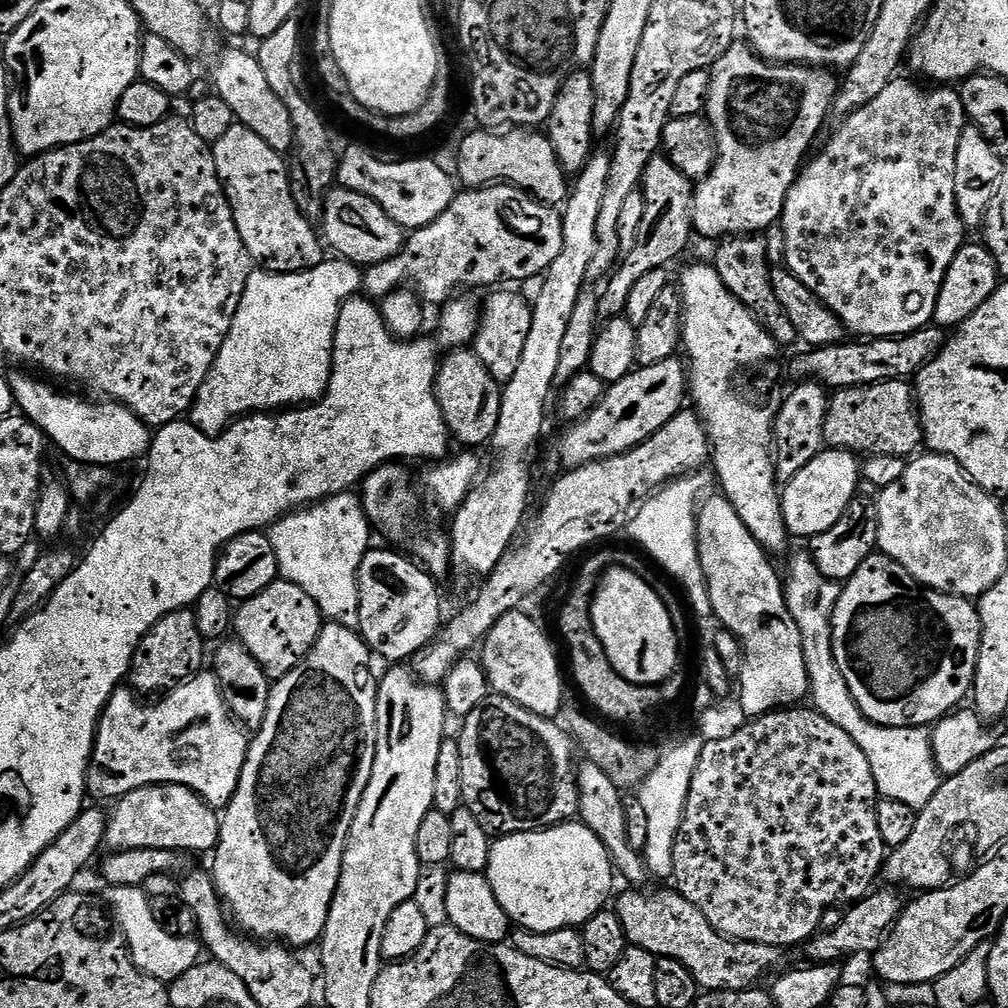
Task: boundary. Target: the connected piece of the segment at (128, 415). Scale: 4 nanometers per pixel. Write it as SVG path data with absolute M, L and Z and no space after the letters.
M16 370L20 372L11 373L10 379L12 389L14 390L14 398L16 399L17 409L27 419L31 420L49 441L52 440L65 452L69 457L69 461L77 464L98 464L101 466L117 466L116 464L124 464L127 460L143 461L148 454L148 448L152 444L154 435L153 429L142 423L138 417L132 413L129 408L125 408L123 404L115 402L100 402L104 404L95 404L92 400L83 400L80 396L67 396L64 392L59 392L56 388L51 388L43 379L35 380L32 375L24 370Z

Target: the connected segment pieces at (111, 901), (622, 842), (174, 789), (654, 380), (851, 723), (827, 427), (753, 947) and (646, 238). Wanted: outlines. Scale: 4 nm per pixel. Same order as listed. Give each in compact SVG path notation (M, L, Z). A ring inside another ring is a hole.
M109 887L107 907L114 913L114 920L120 924L122 935L126 941L127 951L143 972L165 982L174 981L179 975L186 973L191 967L202 960L202 945L199 939L191 936L178 936L172 930L164 929L156 921L156 912L152 909L153 901L139 888ZM116 911L116 916L115 912ZM120 923L120 924L119 924ZM201 952L201 955L200 955Z
M584 762L577 767L576 781L580 790L579 823L584 824L606 846L608 857L612 859L612 867L629 880L629 885L640 886L644 879L649 879L650 873L644 865L644 857L630 846L630 838L626 832L626 810L624 809L625 793L617 786L609 776L602 771L602 766L591 762Z
M151 784L145 788L134 790L130 794L121 796L115 801L108 818L108 829L104 844L112 852L125 852L126 850L170 850L181 854L188 852L211 853L220 842L220 816L217 809L204 801L194 790L181 784Z
M680 358L645 368L637 367L617 384L607 385L604 397L588 411L588 415L565 427L568 429L561 434L556 444L556 456L560 459L561 469L577 468L595 460L620 456L646 442L655 432L662 430L670 418L680 413L689 392L690 372L685 361Z
M804 550L793 556L790 574L786 576L785 600L802 638L802 650L808 667L811 707L830 718L834 726L842 726L842 730L846 730L846 734L850 734L850 738L858 742L862 754L866 754L866 762L870 762L876 791L883 799L906 802L906 806L919 810L926 806L926 802L930 802L930 798L934 798L942 783L942 773L932 753L929 729L887 728L862 714L834 658L832 615L840 596L841 585L826 578L818 570L809 551Z
M891 380L833 391L824 423L824 442L828 448L842 448L846 452L868 456L894 454L908 458L919 453L924 444L924 427L920 425L920 410L916 406L913 385L907 380Z
M669 888L661 892L628 890L632 892L615 897L614 911L618 922L622 922L622 930L626 930L631 947L646 950L657 958L665 956L682 962L682 966L692 971L704 992L740 992L743 988L759 985L759 980L767 972L775 973L785 967L785 949L773 944L734 940L725 936L710 926L694 902L687 900L679 890Z
M663 154L650 158L650 166L646 166L642 185L646 214L642 214L642 226L638 226L638 238L634 242L634 250L630 250L619 261L618 267L607 277L608 285L600 292L600 315L604 318L619 316L624 312L626 302L634 286L650 270L668 268L671 260L676 260L684 252L688 239L694 236L692 227L692 206L694 203L694 184L674 166Z

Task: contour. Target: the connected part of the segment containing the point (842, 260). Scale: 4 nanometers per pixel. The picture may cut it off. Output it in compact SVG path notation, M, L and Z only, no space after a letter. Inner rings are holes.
M897 78L890 82L890 86L886 86L886 90L882 90L882 94L878 94L878 98L874 98L874 102L866 102L866 106L862 106L857 112L843 117L839 121L840 129L829 138L828 145L801 167L786 198L784 213L778 221L778 228L784 231L783 263L788 271L806 282L806 286L810 286L817 298L827 308L834 310L834 314L838 314L845 329L849 333L857 332L855 335L860 338L905 336L920 328L929 327L933 323L934 306L942 290L946 270L950 270L950 262L954 262L961 244L966 240L966 229L960 220L954 194L954 158L958 158L958 138L962 138L962 130L966 126L962 98L959 91L952 86L928 87L932 88L923 88L920 84L911 84L908 80Z

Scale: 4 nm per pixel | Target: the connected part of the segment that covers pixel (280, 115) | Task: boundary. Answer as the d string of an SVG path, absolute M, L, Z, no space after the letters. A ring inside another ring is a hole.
M232 48L229 52L222 53L210 80L214 85L215 95L221 96L226 106L230 106L233 117L254 130L254 134L258 134L258 138L262 138L266 146L277 150L293 147L296 131L290 110L286 110L286 102L282 102L282 98L278 98L278 94L270 90L270 82L266 82L266 74L262 74L262 66L251 51L243 52L240 48Z

